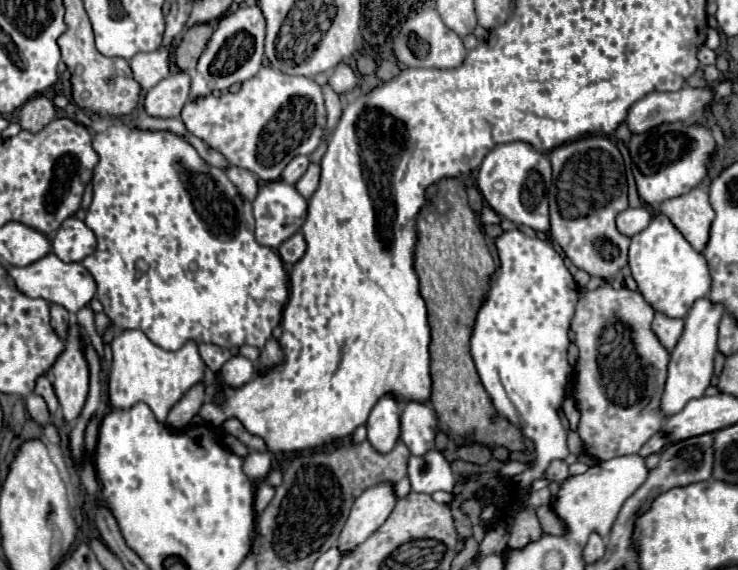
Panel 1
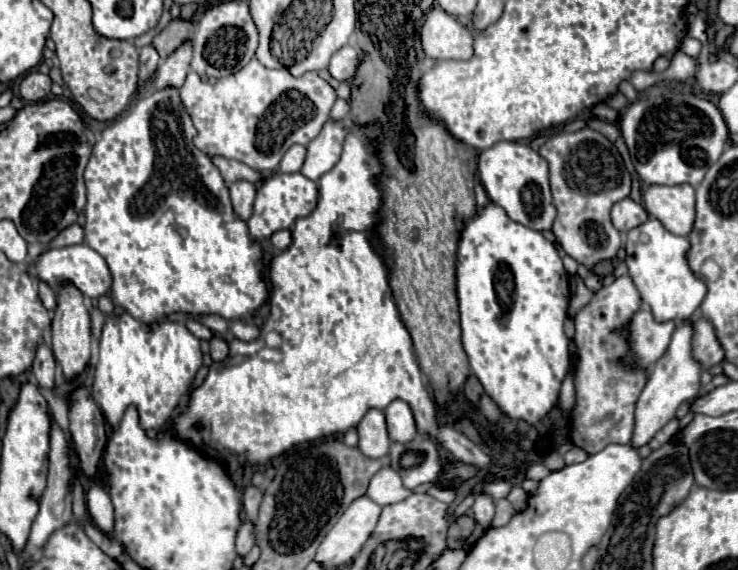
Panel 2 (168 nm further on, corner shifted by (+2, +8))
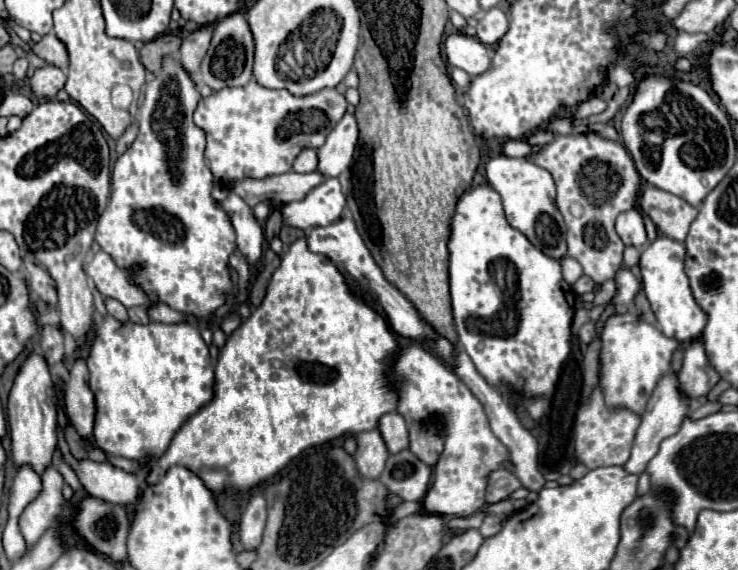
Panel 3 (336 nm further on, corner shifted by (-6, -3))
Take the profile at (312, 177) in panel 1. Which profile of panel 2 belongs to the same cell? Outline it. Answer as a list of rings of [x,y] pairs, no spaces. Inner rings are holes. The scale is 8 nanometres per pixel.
[[[327,121],[321,133],[307,145],[307,159],[301,173],[311,181],[317,181],[323,173],[327,173],[339,161],[345,135],[347,129],[343,123]]]

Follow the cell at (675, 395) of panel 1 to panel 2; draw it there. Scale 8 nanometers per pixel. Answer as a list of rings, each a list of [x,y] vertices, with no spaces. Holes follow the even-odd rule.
[[[687,319],[677,325],[665,355],[655,363],[655,369],[651,371],[645,389],[639,395],[635,411],[635,431],[631,439],[635,447],[647,445],[647,441],[675,417],[675,411],[683,401],[697,397],[697,393],[701,391],[701,371],[701,363],[693,357],[693,321]]]

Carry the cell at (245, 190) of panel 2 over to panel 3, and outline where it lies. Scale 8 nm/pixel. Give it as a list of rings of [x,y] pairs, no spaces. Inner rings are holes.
[[[229,194],[223,200],[223,208],[225,212],[229,212],[233,230],[235,230],[235,244],[237,244],[237,252],[245,256],[249,268],[253,268],[253,264],[259,260],[261,252],[263,252],[263,228],[261,224],[255,220],[251,208],[245,204],[243,198],[239,198],[237,194]]]

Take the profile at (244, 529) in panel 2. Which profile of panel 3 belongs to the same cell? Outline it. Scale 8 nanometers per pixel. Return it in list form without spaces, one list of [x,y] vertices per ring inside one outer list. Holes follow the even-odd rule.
[[[261,494],[251,496],[243,516],[241,516],[241,542],[245,550],[253,550],[261,544],[263,524],[265,524],[265,498]]]

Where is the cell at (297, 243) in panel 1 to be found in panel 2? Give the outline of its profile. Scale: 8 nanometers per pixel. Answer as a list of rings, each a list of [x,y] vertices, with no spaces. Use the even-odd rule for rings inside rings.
[[[285,229],[285,231],[277,231],[277,233],[273,233],[273,237],[271,237],[271,243],[273,243],[273,247],[275,249],[279,249],[279,251],[285,251],[289,245],[291,245],[291,231],[289,229]]]

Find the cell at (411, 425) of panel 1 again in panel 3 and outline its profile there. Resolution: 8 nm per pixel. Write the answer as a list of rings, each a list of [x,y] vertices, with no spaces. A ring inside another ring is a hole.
[[[387,412],[385,416],[381,416],[379,432],[385,444],[389,444],[391,454],[397,454],[409,446],[409,432],[405,426],[405,420],[397,412]]]

